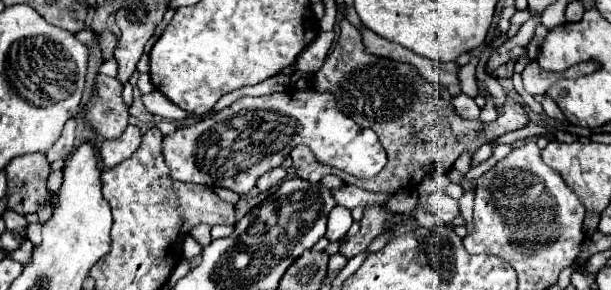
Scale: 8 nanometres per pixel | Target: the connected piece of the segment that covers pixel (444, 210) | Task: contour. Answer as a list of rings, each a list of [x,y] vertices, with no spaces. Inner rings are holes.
[[[438,191],[438,193],[432,193],[428,199],[426,199],[426,209],[430,213],[434,213],[440,221],[444,223],[452,223],[454,217],[460,215],[460,205],[456,199],[448,197],[446,193]]]

